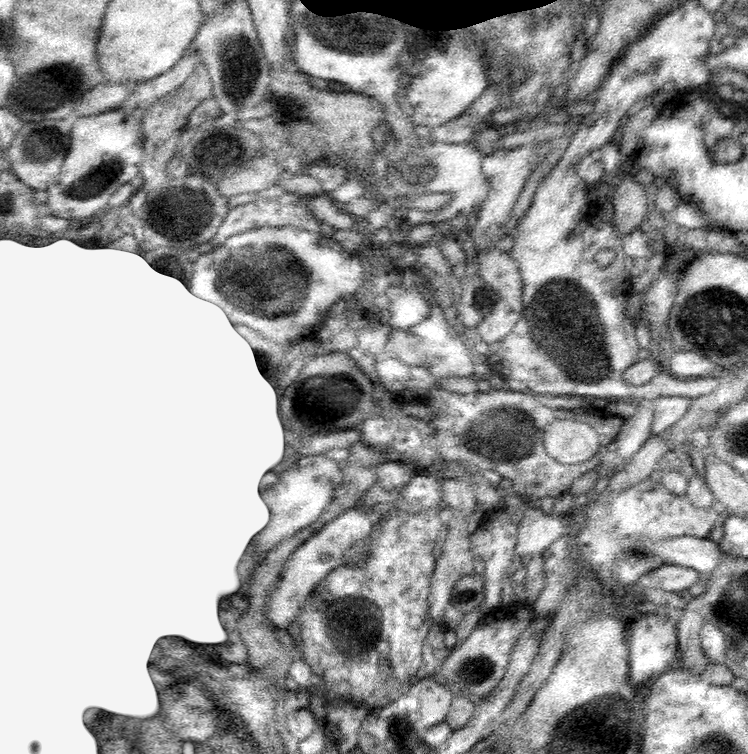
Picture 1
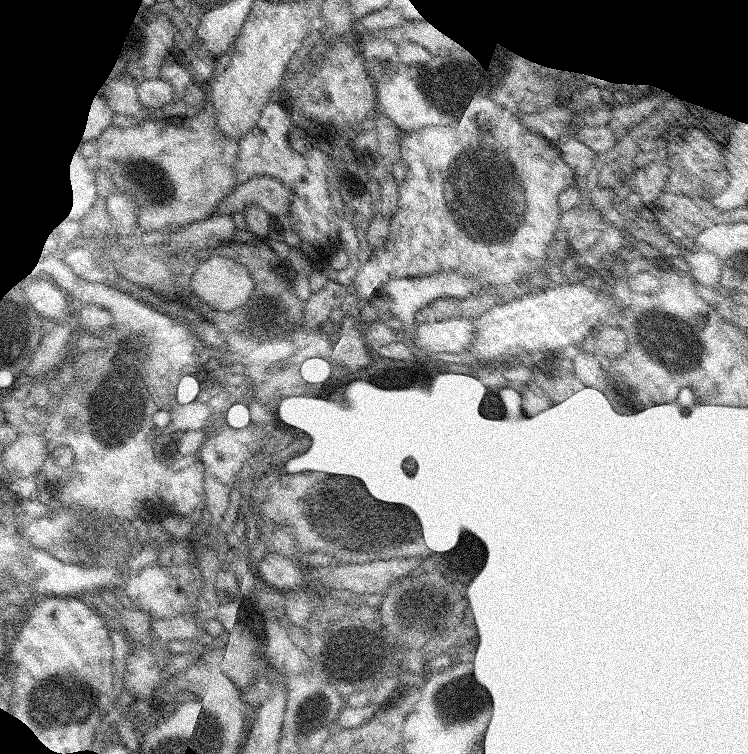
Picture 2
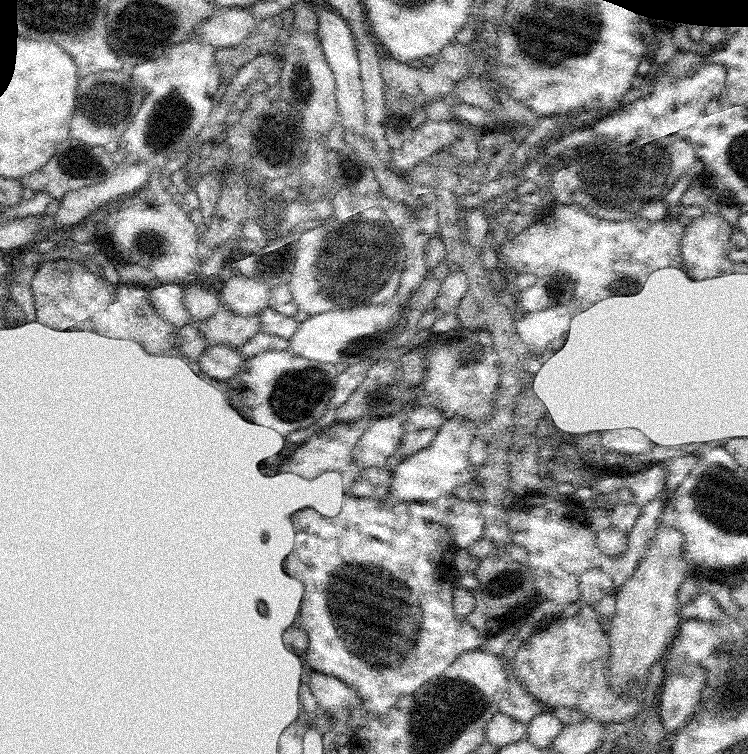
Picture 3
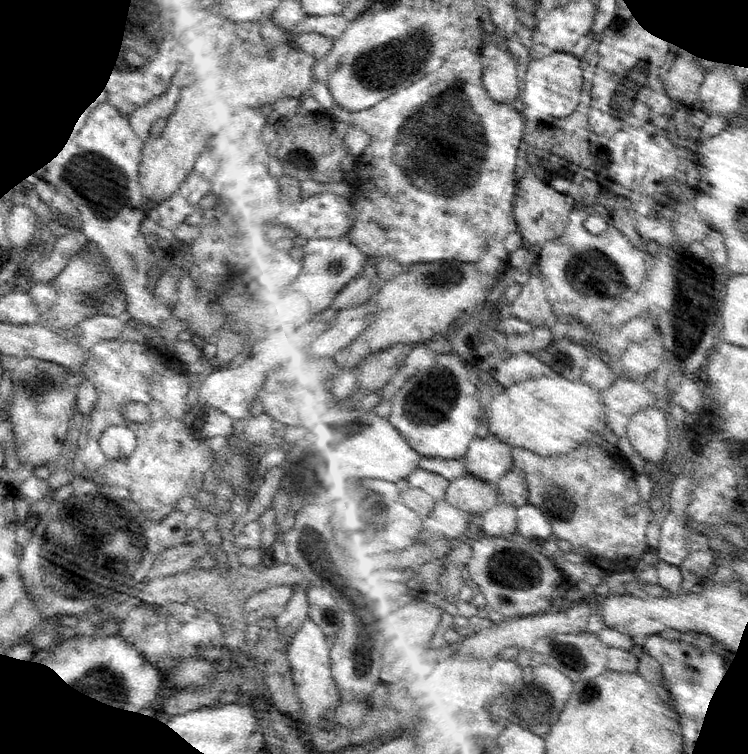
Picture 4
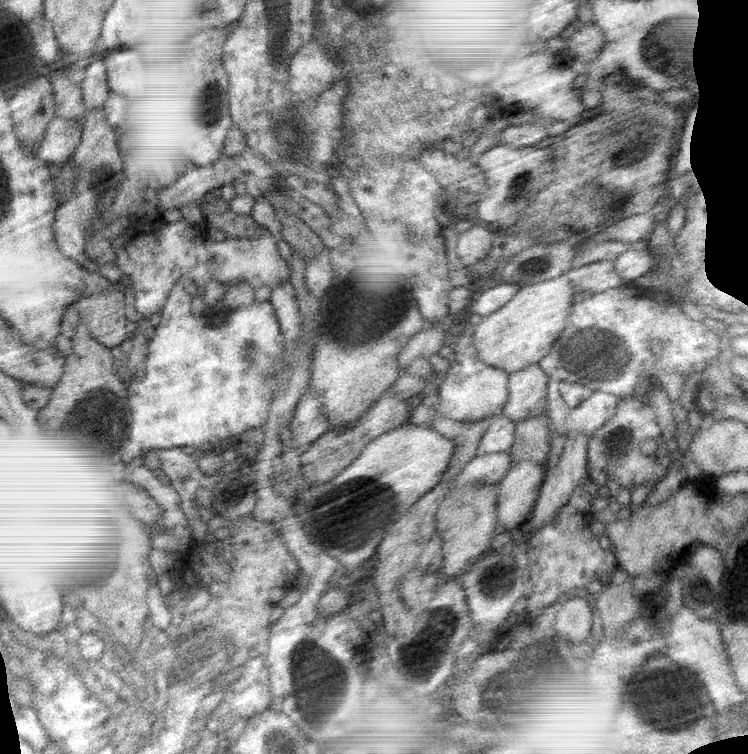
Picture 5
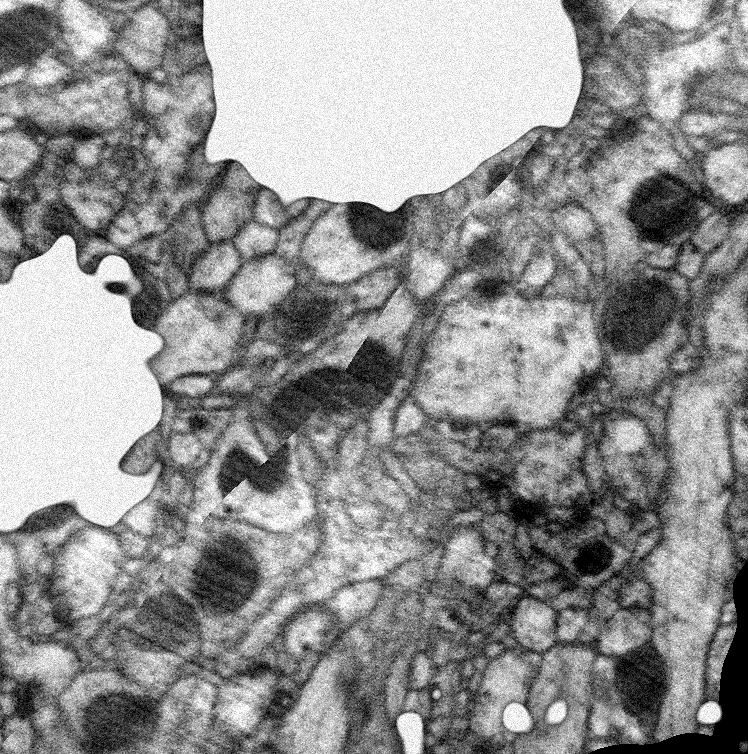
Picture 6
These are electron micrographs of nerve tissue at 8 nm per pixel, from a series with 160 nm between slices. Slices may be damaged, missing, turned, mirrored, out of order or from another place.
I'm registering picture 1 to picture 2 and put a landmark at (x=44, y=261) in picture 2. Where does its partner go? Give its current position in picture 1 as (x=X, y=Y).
(x=711, y=390)

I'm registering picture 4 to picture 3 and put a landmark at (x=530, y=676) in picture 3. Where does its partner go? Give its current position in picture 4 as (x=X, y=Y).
(x=299, y=66)

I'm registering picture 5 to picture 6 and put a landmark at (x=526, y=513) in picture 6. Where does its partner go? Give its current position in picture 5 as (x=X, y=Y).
(x=169, y=215)

